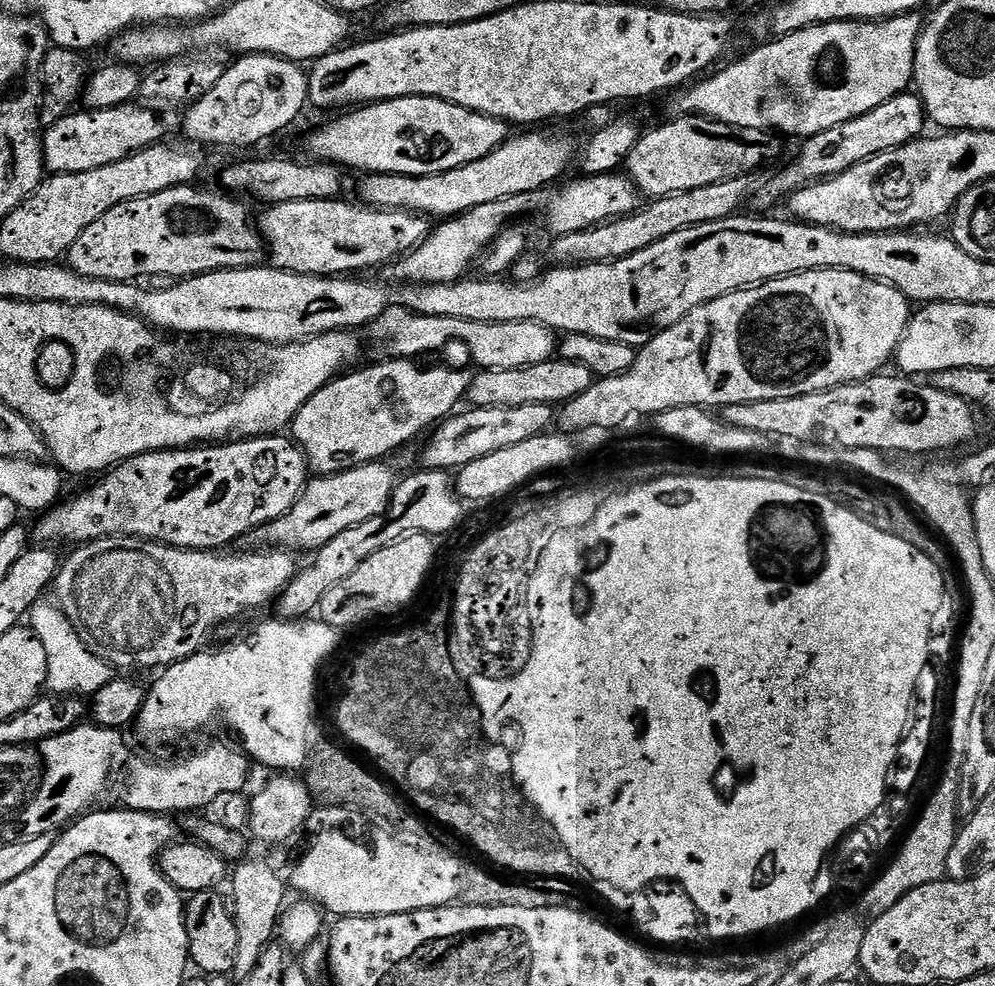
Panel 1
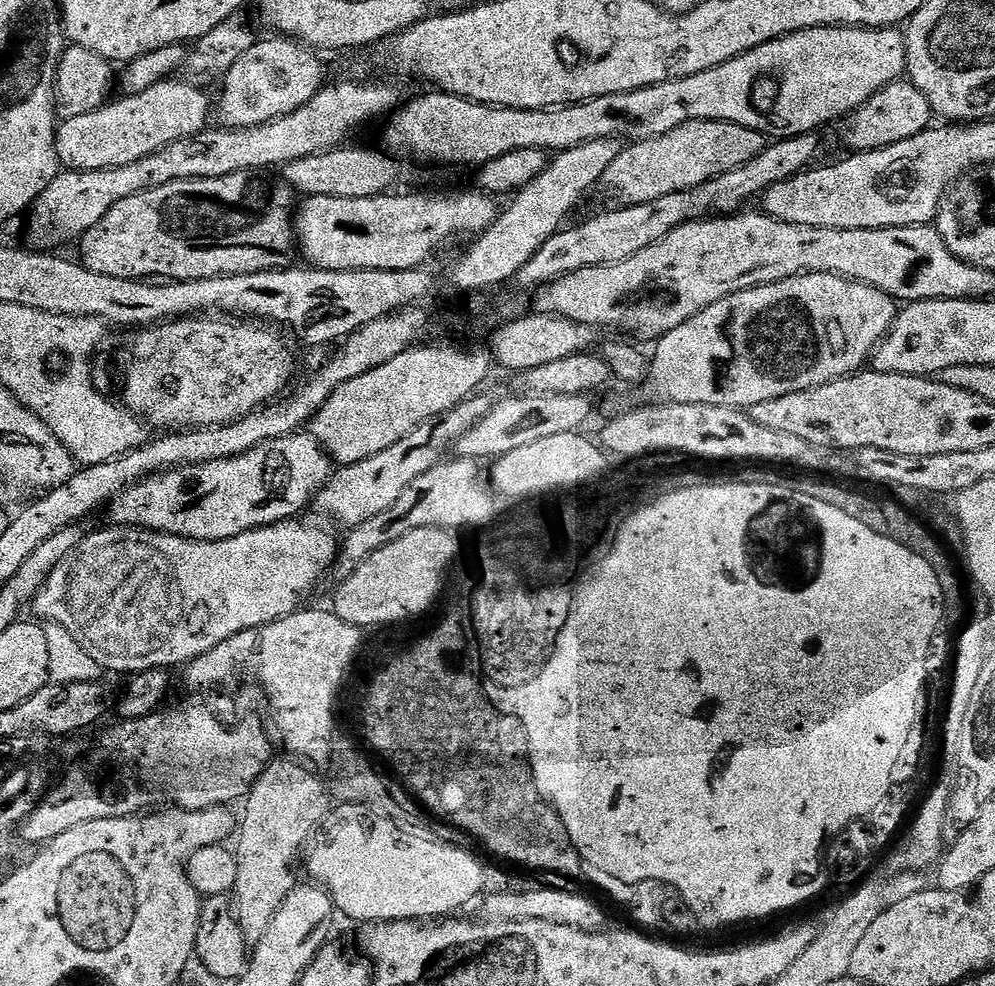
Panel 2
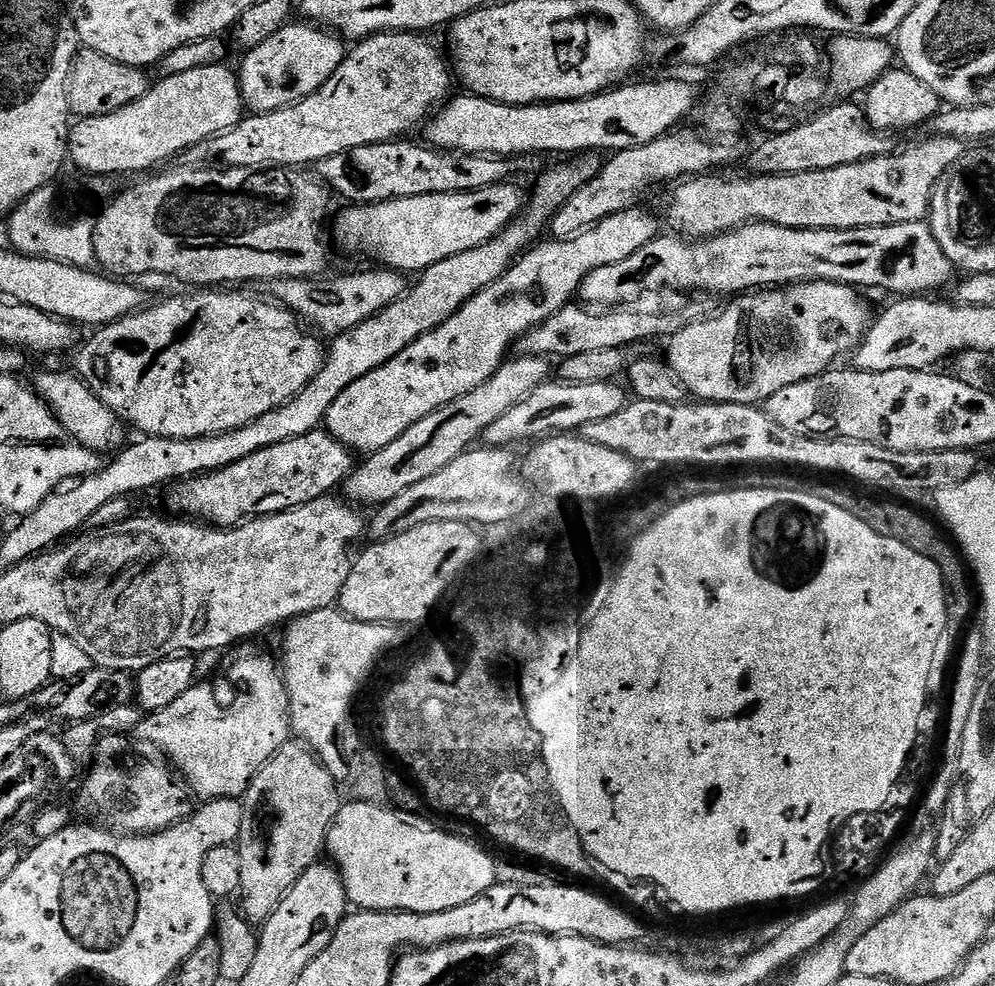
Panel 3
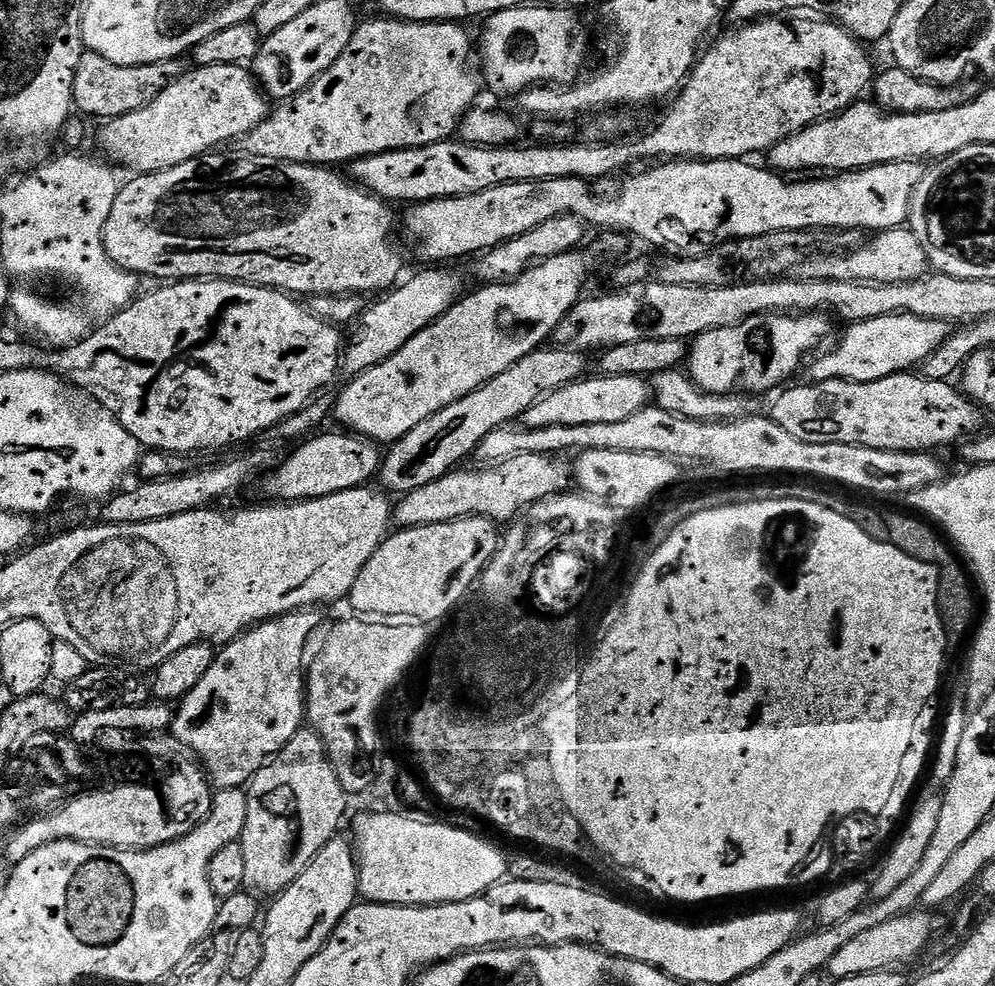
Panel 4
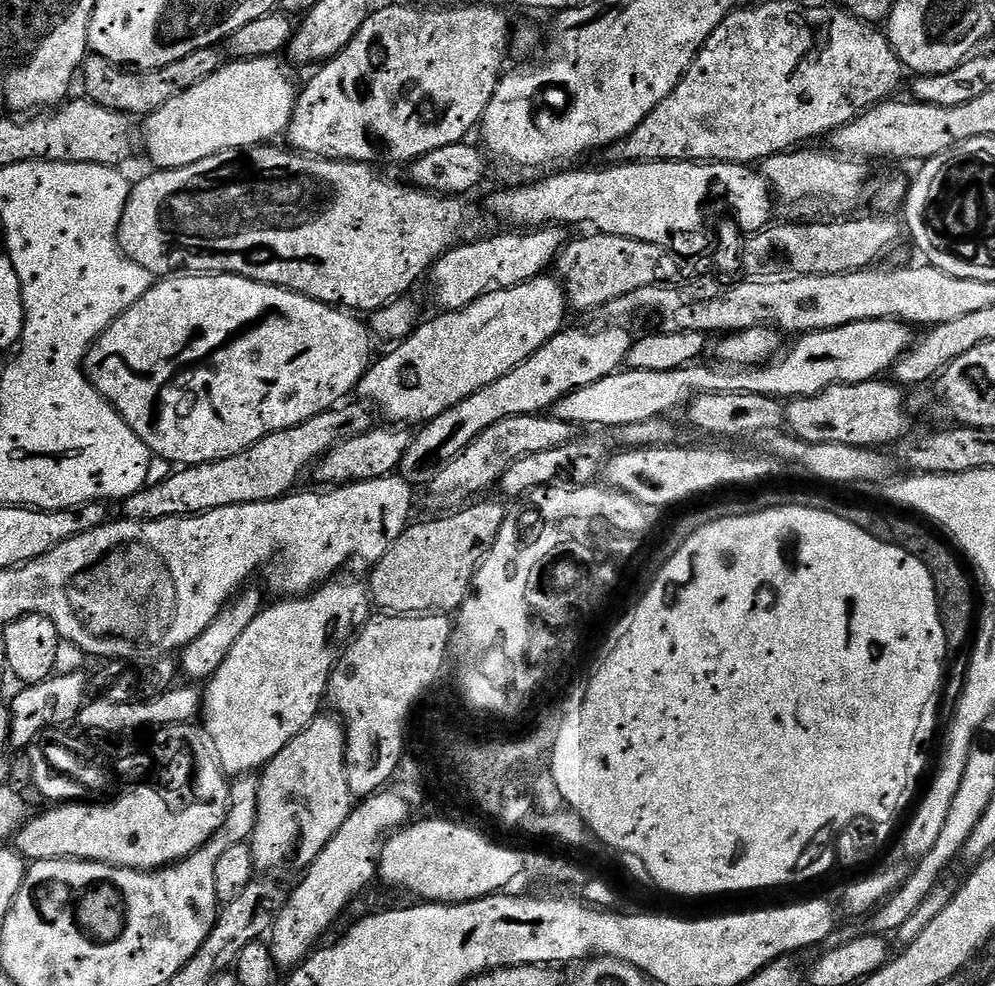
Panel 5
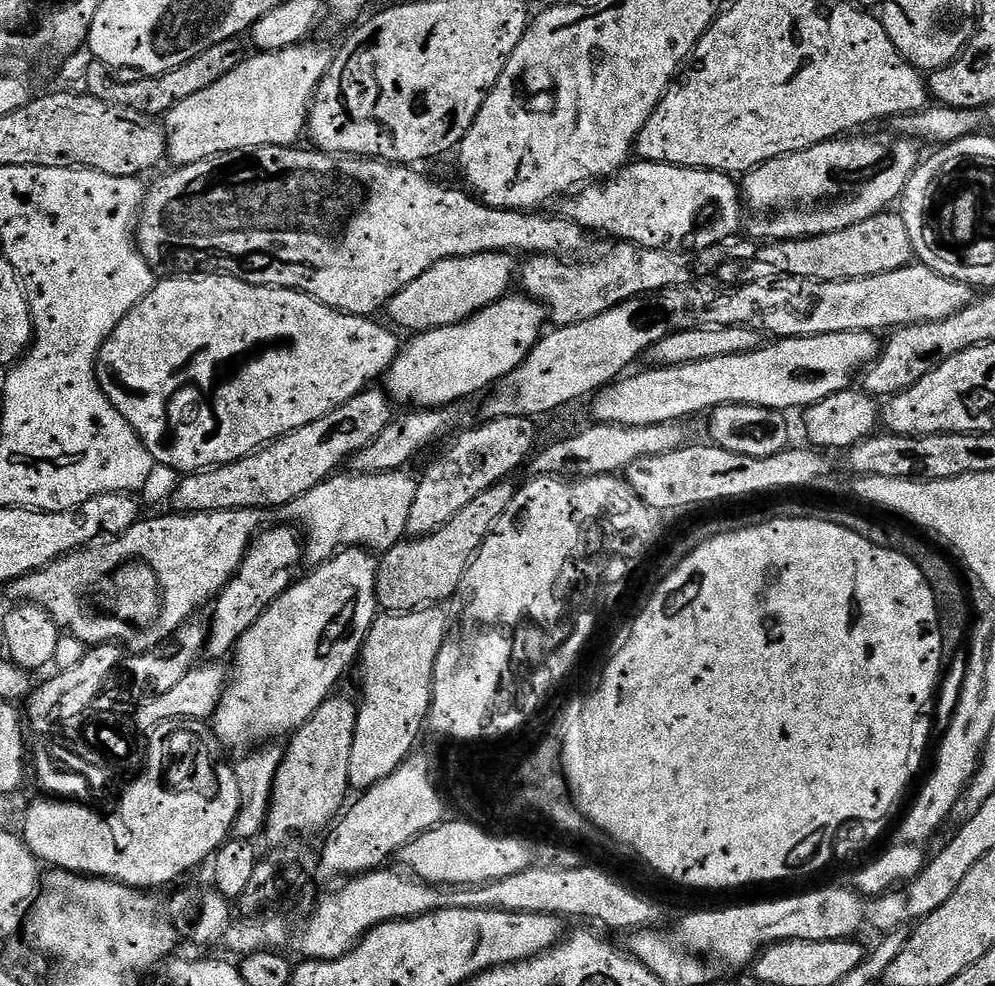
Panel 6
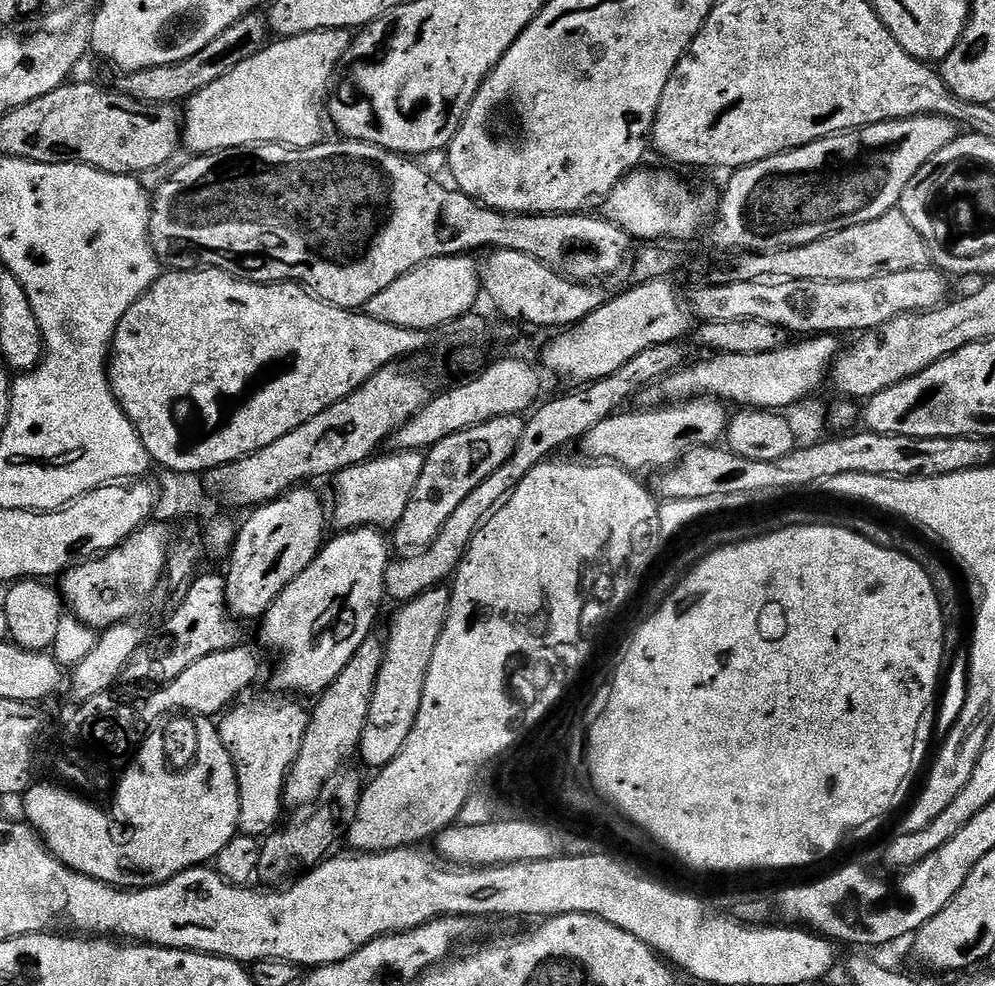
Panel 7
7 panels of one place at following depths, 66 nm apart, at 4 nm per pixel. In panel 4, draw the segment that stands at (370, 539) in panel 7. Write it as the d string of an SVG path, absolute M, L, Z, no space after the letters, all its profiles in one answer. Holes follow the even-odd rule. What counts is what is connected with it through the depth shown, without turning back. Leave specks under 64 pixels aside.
M300 614L277 616L227 641L224 649L215 653L202 682L198 682L175 709L171 735L197 753L217 789L244 788L257 770L279 756L286 742L302 731L300 723L306 720L304 643L308 640L308 624L302 617Z

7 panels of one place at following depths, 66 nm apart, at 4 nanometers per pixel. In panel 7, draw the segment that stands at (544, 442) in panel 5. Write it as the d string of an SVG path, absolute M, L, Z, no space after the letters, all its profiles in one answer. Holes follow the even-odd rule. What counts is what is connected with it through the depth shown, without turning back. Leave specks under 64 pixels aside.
M524 416L494 418L470 430L450 434L450 438L442 438L442 442L427 449L418 486L414 486L414 494L410 502L406 502L406 514L402 514L390 536L390 544L397 557L418 558L418 554L426 554L426 550L432 548L450 514L454 514L454 510L458 510L458 506L462 506L462 502L466 502L466 498L470 498L470 494L474 494L474 490L478 490L494 470L502 467L514 450L518 450L524 421Z

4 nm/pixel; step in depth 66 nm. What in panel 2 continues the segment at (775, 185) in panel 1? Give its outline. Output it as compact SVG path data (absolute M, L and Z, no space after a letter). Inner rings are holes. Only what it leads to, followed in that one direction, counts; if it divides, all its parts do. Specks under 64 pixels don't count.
M901 78L875 92L861 108L847 117L846 123L848 129L844 132L844 140L853 153L859 154L894 146L894 142L906 142L906 138L922 134L933 127L934 113L926 94L922 94L911 80Z

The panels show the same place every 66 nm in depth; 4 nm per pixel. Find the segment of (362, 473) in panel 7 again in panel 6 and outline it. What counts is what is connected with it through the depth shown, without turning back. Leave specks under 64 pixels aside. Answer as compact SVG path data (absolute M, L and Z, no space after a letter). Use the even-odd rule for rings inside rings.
M404 470L397 472L382 472L378 474L333 474L327 480L323 480L314 490L306 495L300 496L294 502L286 506L288 516L302 529L302 556L309 565L315 566L325 564L330 557L337 552L343 552L346 548L357 546L371 550L376 554L389 552L394 545L405 539L408 523L410 522L410 506L414 506L416 497L417 477L407 476L409 473Z

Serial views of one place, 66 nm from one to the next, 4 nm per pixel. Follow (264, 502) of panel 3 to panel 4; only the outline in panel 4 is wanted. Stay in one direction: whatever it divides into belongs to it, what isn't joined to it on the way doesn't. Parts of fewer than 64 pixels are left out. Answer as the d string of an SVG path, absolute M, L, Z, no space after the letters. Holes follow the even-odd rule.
M330 432L326 436L309 439L304 442L306 444L301 443L301 448L282 461L276 472L269 471L268 481L264 484L265 494L272 496L268 498L280 502L303 502L371 485L380 474L381 445L362 436L340 432Z

